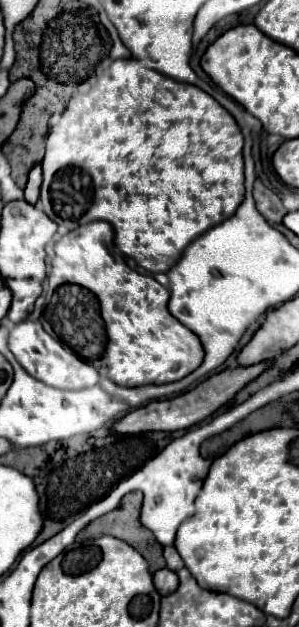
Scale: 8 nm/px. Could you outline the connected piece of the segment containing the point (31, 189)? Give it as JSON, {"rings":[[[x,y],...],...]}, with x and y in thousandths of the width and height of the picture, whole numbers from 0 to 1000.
{"rings":[[[117,263],[97,273],[97,289],[84,295],[84,321],[117,327],[130,321],[130,301],[137,301],[137,266]]]}

